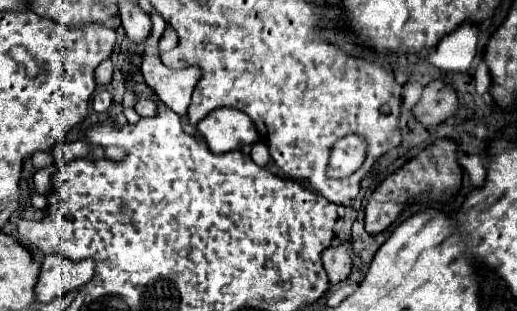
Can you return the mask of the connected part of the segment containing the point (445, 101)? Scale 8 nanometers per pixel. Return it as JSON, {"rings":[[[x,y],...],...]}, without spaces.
{"rings":[[[442,80],[430,82],[418,104],[414,106],[414,116],[424,126],[436,126],[444,122],[448,116],[452,116],[458,110],[458,96],[452,84],[446,84]]]}

